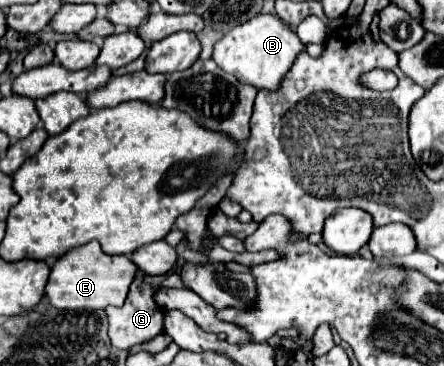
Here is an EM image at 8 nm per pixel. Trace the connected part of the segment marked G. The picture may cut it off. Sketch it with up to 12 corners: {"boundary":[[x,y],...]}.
{"boundary":[[135,276],[125,306],[105,308],[109,338],[129,350],[163,332],[157,288]]}

